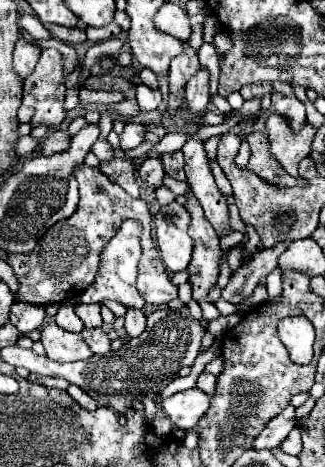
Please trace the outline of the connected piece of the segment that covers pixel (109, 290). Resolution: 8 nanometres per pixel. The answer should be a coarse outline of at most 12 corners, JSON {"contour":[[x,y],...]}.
{"contour":[[124,222],[104,246],[82,302],[144,308],[136,290],[140,224]]}

